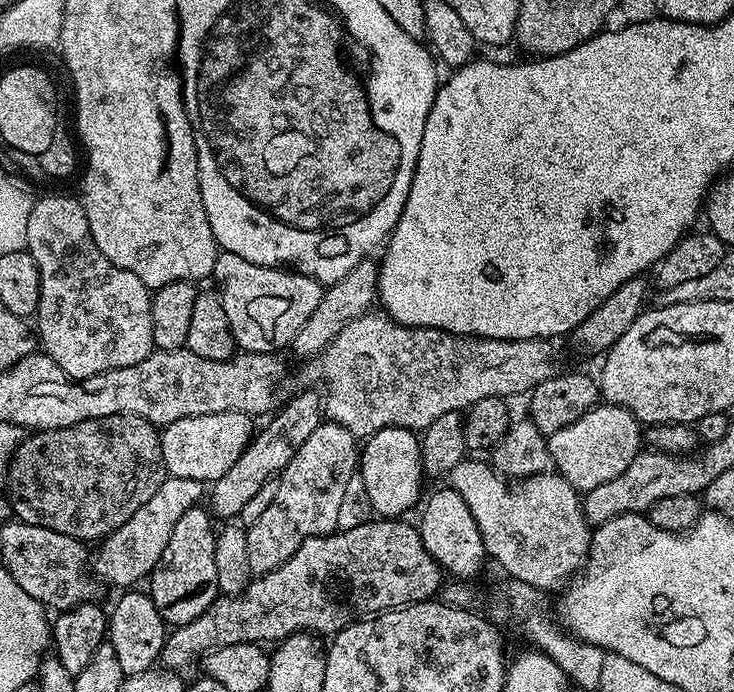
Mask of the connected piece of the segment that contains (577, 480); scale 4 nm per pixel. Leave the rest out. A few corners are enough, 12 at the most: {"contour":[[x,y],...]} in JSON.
{"contour":[[600,402],[547,433],[552,468],[583,494],[642,451],[630,410]]}

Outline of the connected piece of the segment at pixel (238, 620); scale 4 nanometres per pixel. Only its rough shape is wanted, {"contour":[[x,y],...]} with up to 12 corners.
{"contour":[[400,518],[311,536],[165,635],[184,670],[222,646],[331,638],[433,599]]}

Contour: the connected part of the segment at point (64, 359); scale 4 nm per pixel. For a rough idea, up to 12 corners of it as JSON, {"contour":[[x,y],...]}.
{"contour":[[79,199],[26,222],[34,332],[72,380],[152,351],[152,292],[94,246]]}

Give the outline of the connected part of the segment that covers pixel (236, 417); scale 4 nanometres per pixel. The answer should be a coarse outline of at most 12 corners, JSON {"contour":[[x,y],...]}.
{"contour":[[253,417],[178,418],[161,431],[164,471],[222,478],[248,449]]}

